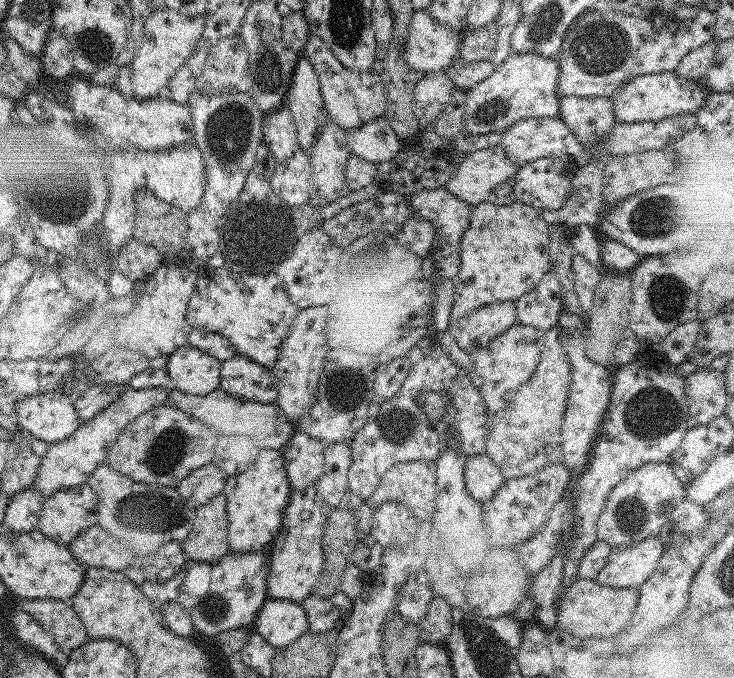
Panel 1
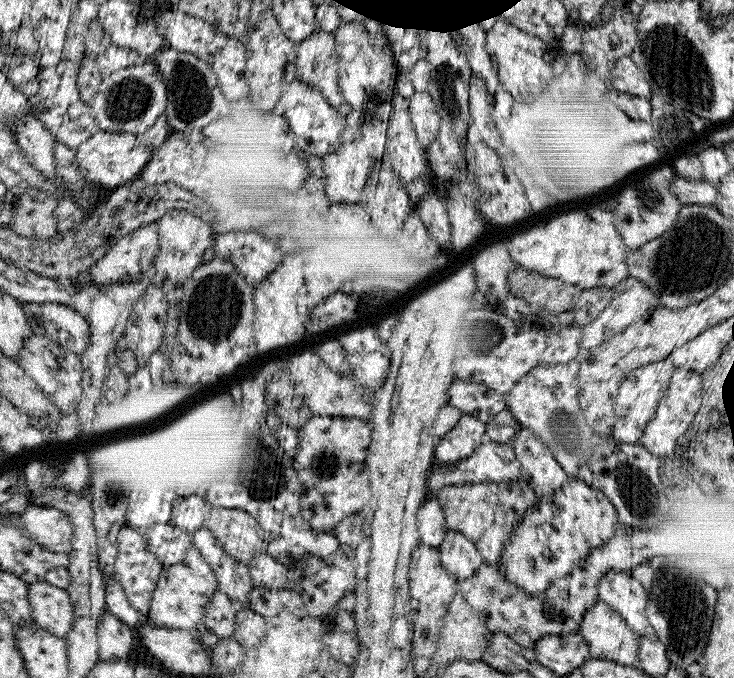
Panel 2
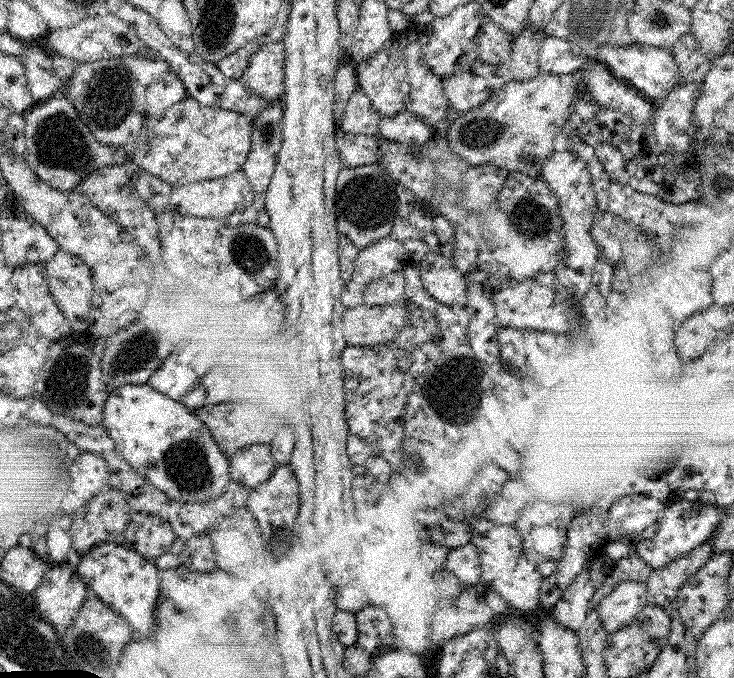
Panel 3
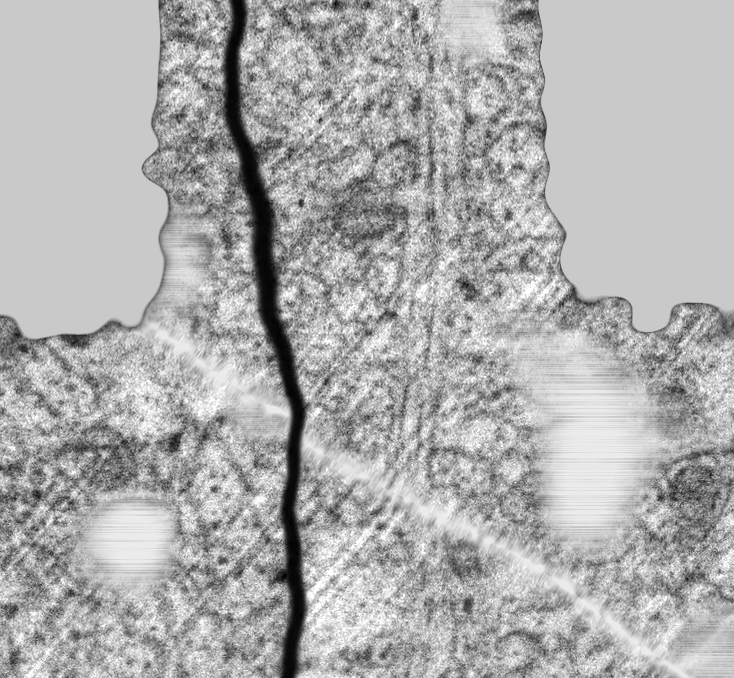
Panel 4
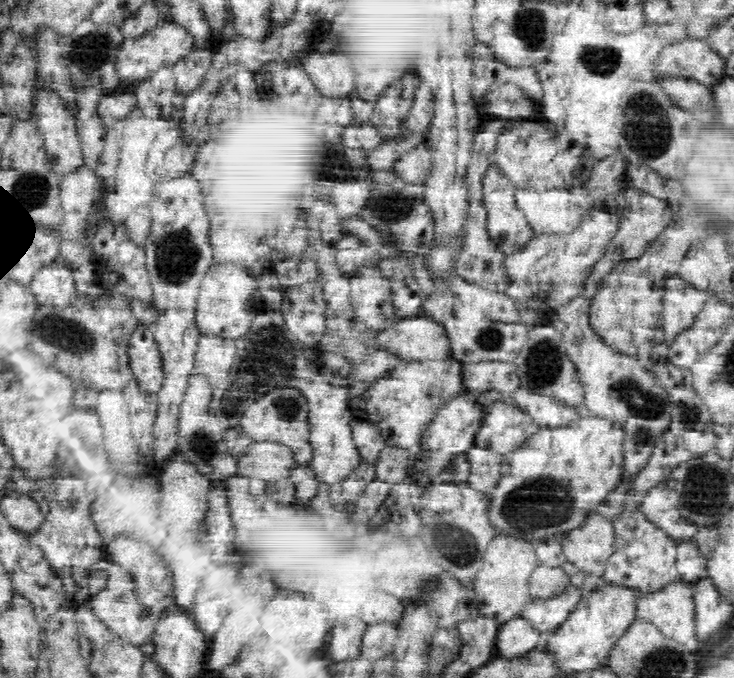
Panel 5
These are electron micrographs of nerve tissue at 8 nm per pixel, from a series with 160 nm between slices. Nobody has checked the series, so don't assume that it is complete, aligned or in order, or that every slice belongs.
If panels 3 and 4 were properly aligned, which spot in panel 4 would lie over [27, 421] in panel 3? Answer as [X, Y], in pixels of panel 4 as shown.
[720, 446]

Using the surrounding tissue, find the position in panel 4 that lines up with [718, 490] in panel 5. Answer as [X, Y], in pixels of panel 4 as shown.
[707, 490]

